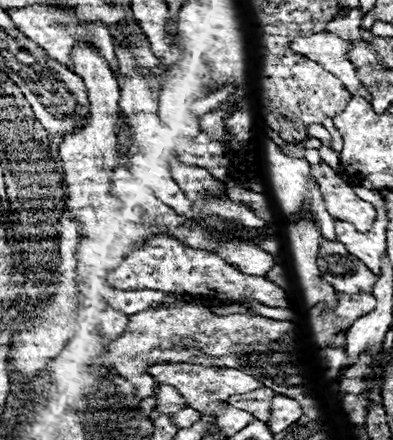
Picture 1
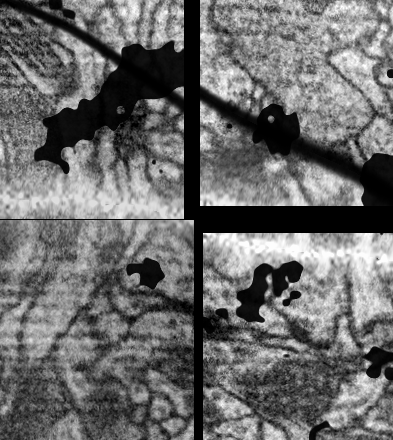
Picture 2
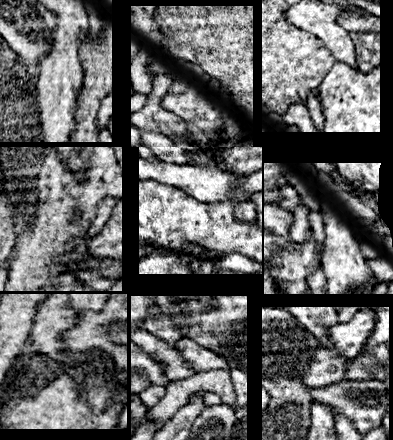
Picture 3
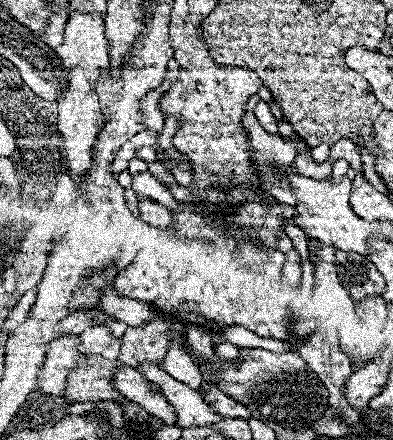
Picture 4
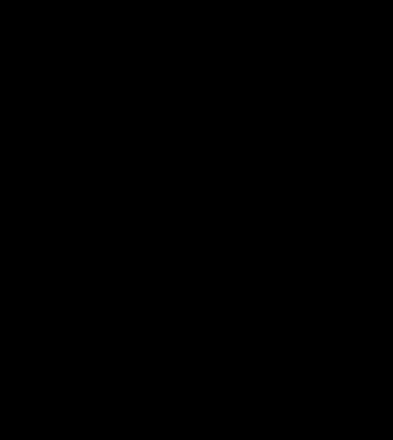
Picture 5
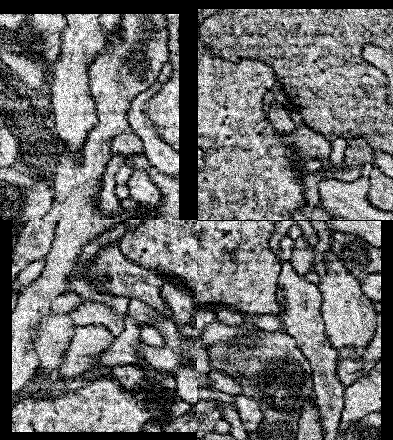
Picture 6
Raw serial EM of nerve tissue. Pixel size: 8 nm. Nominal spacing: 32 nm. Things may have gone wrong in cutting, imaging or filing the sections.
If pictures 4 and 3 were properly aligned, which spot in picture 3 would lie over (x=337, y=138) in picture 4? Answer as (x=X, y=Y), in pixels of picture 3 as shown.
(x=286, y=104)

